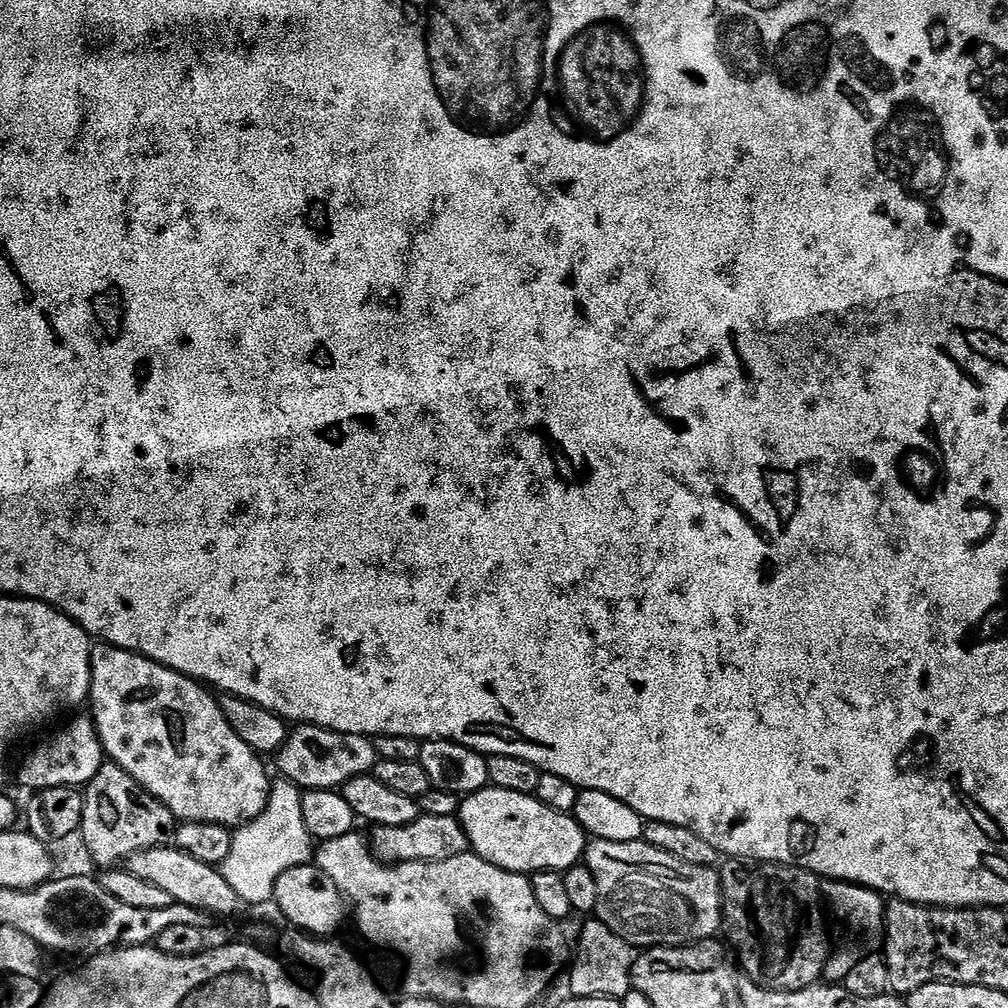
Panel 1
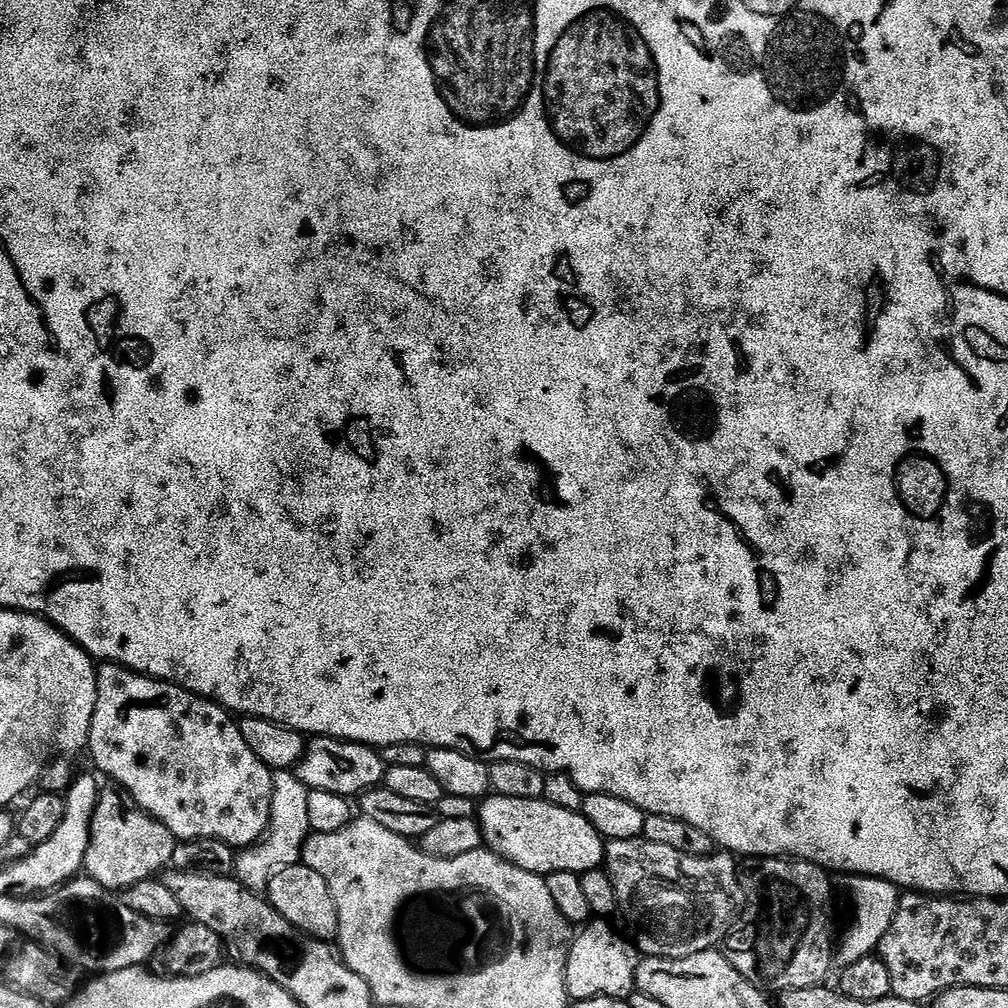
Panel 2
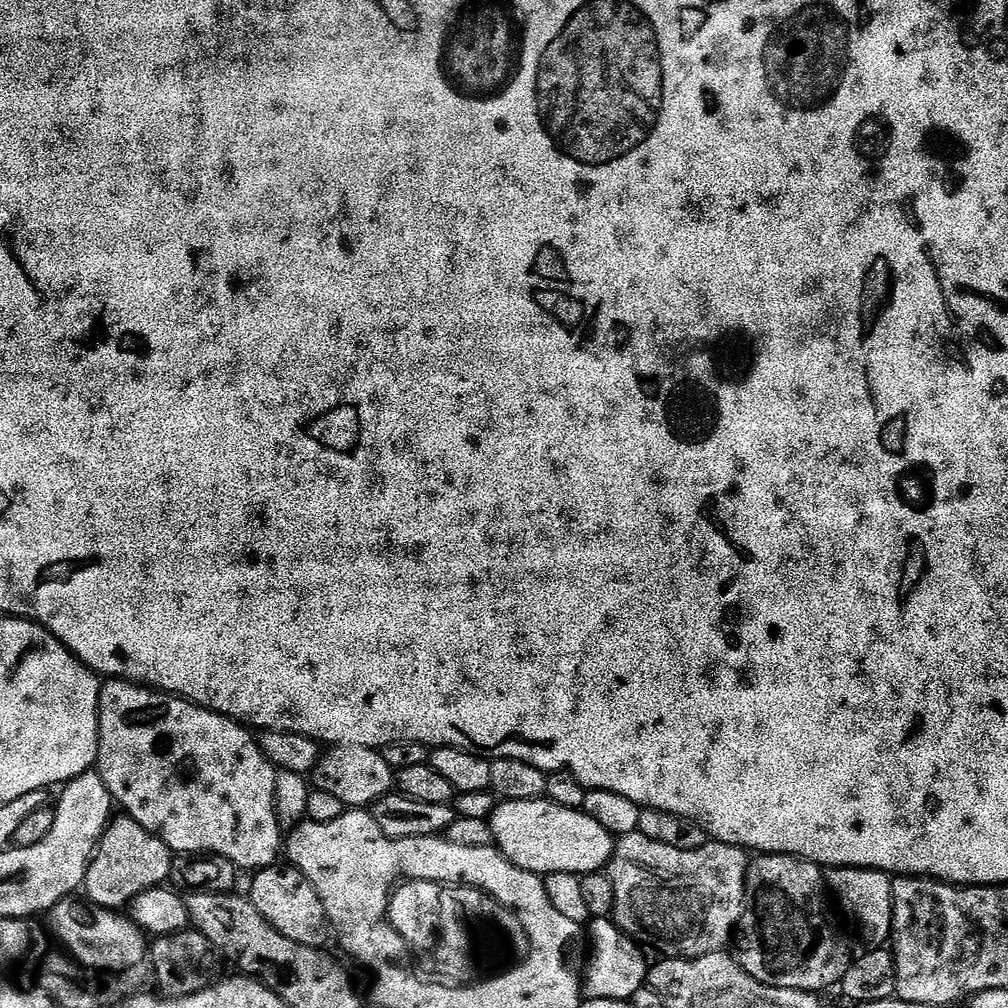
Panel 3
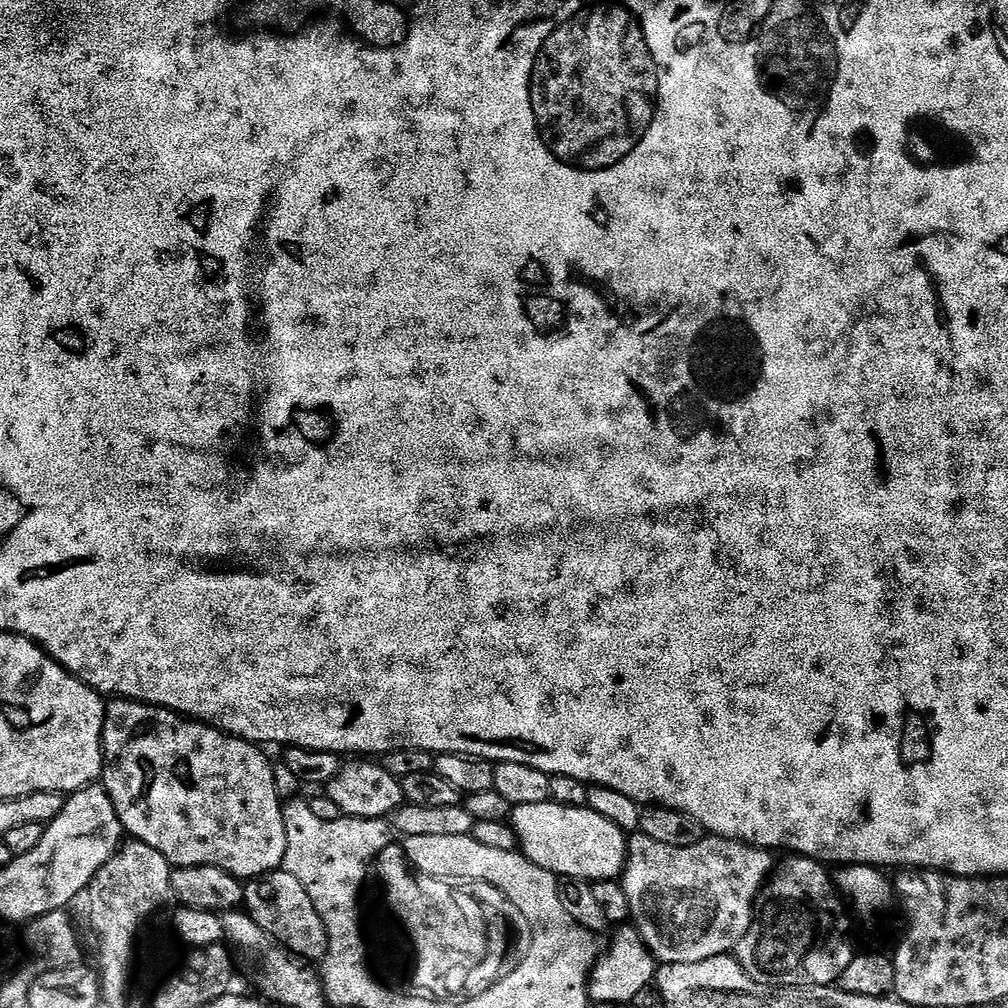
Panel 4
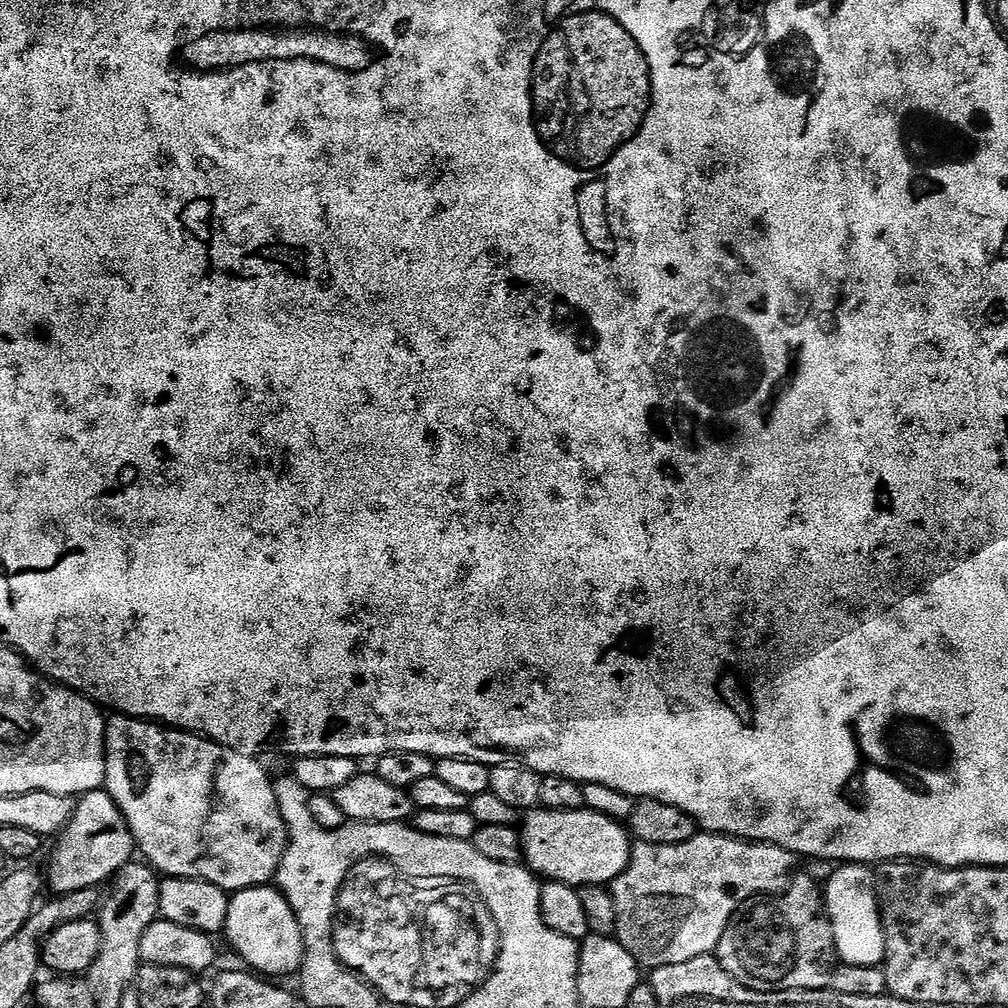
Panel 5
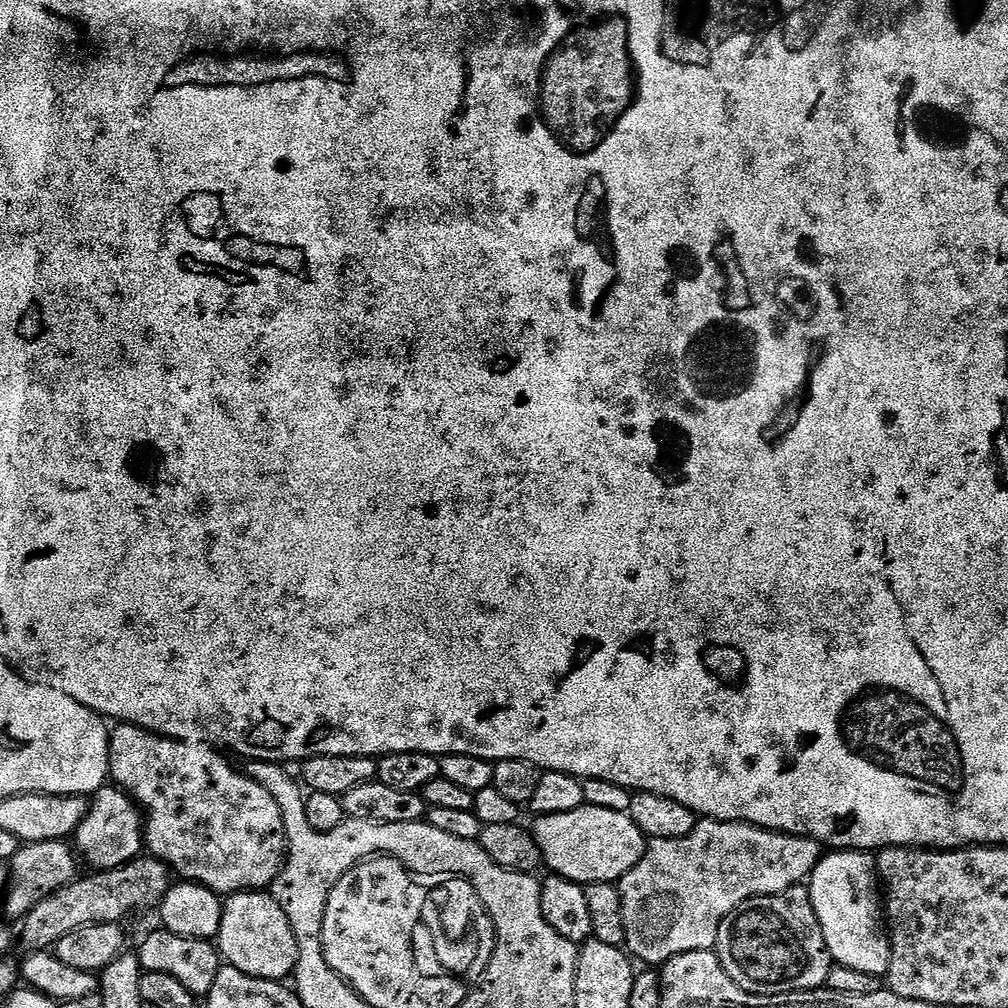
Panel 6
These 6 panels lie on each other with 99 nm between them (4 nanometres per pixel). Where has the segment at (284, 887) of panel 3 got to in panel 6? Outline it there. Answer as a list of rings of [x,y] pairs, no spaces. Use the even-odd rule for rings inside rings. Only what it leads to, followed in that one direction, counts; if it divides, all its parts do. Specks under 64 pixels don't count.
[[[264,890],[234,892],[224,900],[218,947],[227,967],[242,970],[242,974],[250,974],[254,978],[284,982],[296,971],[298,942],[290,926],[290,918],[286,918],[286,910],[282,910],[282,906],[278,906],[274,897]]]

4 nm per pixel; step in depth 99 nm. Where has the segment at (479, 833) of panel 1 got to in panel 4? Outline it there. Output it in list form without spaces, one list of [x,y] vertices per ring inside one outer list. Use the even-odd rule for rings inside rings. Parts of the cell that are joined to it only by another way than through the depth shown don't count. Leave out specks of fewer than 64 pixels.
[[[547,803],[538,806],[518,806],[510,812],[510,823],[516,832],[519,851],[526,859],[537,864],[553,877],[569,876],[572,882],[595,882],[616,880],[624,871],[624,861],[628,858],[628,836],[614,822],[606,822],[602,814],[594,814],[589,808],[567,808],[561,804]]]

